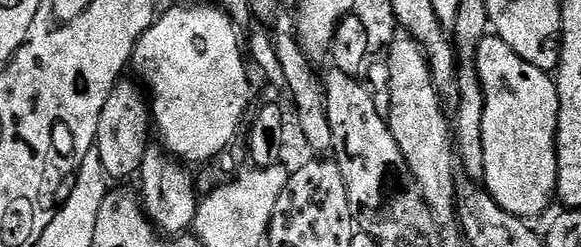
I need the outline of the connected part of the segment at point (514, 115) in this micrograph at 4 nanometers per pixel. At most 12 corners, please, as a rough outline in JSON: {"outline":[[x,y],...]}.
{"outline":[[497,36],[473,65],[482,185],[532,220],[553,202],[552,75]]}

